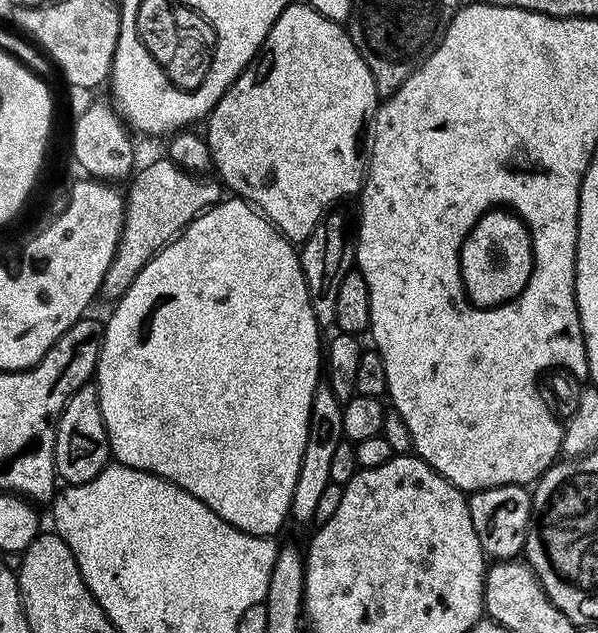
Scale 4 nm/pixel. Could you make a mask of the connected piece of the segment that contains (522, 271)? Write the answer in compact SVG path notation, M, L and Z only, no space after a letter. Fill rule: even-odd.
M491 208L470 227L458 252L462 288L472 306L489 308L511 302L526 289L534 267L530 234L517 214L506 208Z

